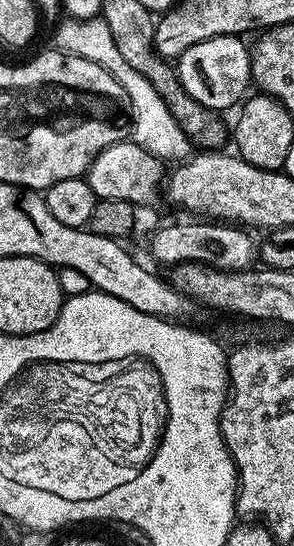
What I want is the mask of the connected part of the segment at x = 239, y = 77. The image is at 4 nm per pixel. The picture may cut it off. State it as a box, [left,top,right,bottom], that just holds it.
[175,36,252,111]

